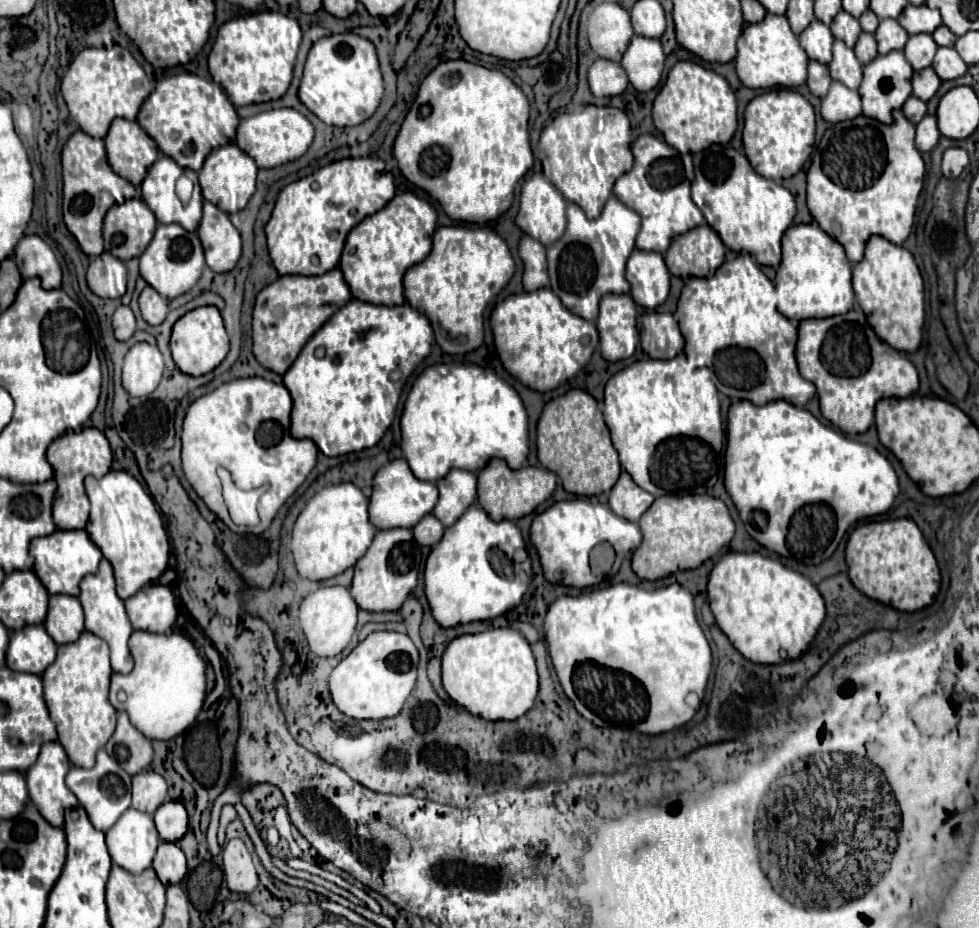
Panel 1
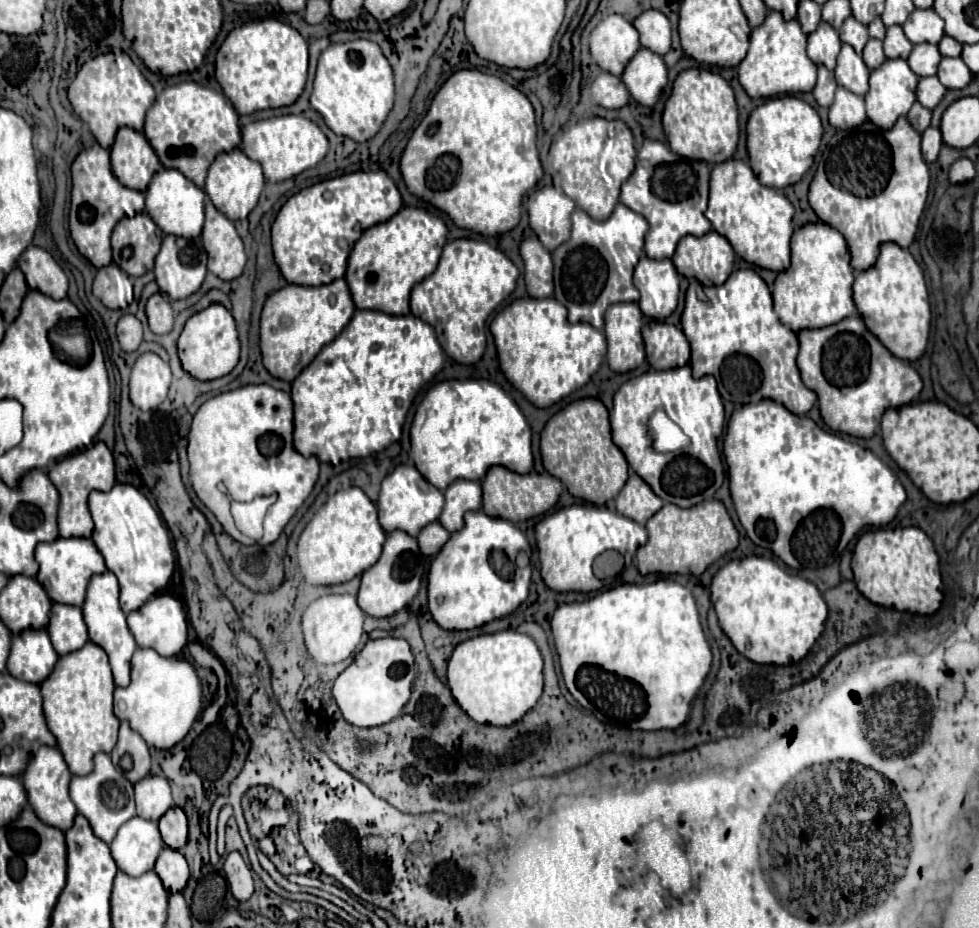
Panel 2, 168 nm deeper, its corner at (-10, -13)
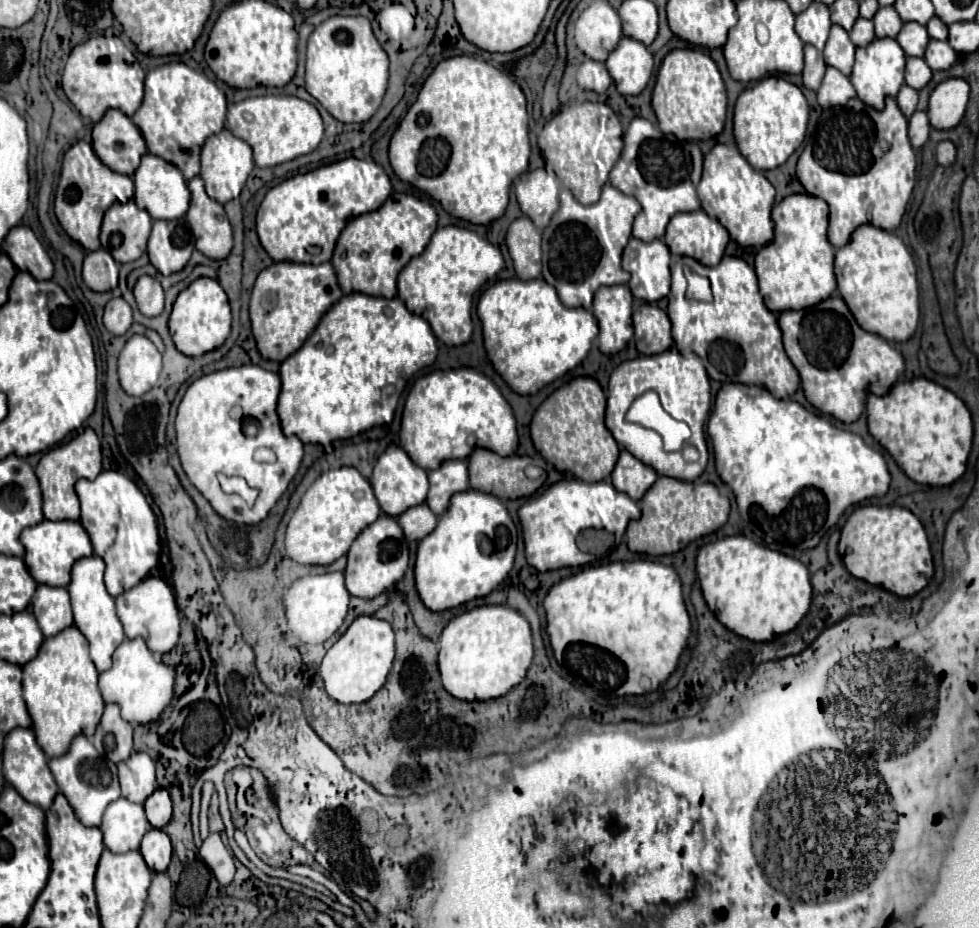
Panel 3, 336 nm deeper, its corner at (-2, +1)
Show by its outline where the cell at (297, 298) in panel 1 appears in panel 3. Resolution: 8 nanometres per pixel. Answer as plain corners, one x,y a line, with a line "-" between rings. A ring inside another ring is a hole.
274,262
264,268
254,284
250,298
252,334
258,350
264,358
282,362
294,354
302,342
310,336
318,318
342,298
342,290
336,280
336,272
330,262
324,264
300,264
300,262

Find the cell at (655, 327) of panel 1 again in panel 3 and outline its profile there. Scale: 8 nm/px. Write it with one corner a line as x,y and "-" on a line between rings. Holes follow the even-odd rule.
642,304
634,314
634,342
636,350
644,356
654,356
670,350
674,340
670,334
670,320
664,310
652,304

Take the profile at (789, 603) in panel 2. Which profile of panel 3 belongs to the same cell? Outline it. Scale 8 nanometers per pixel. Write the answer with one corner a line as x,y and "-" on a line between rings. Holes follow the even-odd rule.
726,536
704,544
696,556
696,572
702,596
716,618
738,636
754,642
768,642
792,630
812,602
808,568
800,560
746,536

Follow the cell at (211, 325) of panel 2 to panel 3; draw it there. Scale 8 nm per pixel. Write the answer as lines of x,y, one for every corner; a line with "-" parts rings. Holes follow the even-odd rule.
198,278
178,294
170,314
170,334
182,354
202,356
224,344
230,334
230,322
230,304
220,282
216,278

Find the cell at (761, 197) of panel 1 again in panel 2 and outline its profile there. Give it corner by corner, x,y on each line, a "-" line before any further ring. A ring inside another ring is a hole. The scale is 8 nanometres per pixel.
726,160
714,166
710,174
710,200
704,214
712,222
712,228
722,234
746,262
772,272
784,272
790,266
794,206
784,194
762,186
746,162

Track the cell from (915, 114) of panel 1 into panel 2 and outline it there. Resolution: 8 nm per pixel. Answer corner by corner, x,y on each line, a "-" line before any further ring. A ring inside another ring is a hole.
918,102
908,112
908,120
914,126
914,130
918,130
918,132
924,132
930,126
930,118
932,118
930,110
928,108
922,108
922,104
918,104

